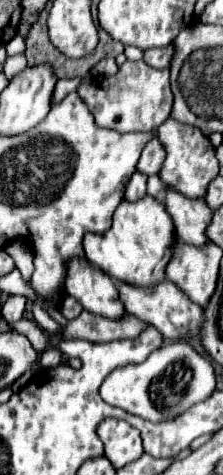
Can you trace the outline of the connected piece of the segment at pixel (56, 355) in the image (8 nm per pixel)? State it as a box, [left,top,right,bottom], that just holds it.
[40,348,62,368]

